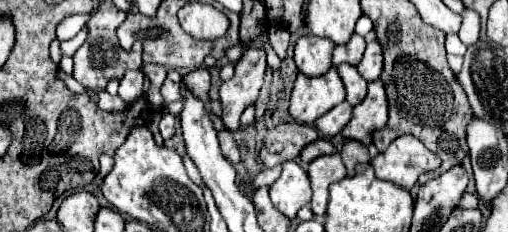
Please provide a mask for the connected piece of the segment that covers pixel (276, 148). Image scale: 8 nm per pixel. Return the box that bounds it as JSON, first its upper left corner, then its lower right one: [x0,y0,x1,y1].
[259,123,319,167]

